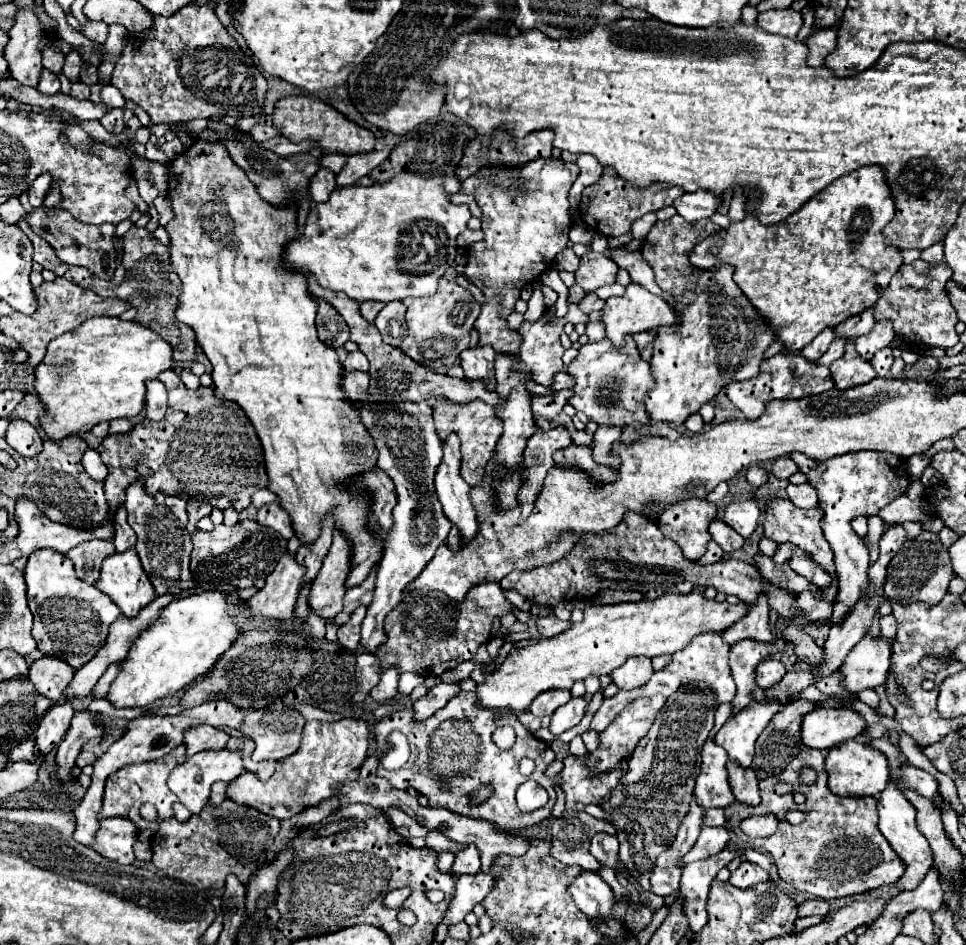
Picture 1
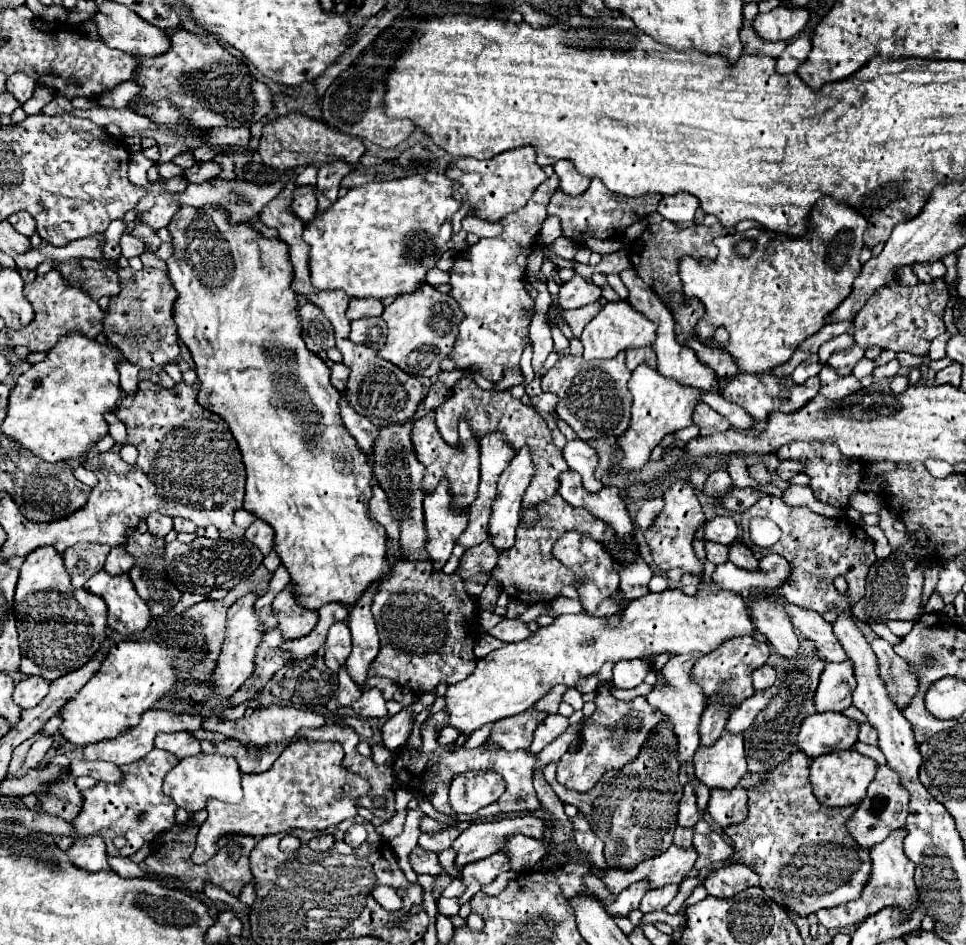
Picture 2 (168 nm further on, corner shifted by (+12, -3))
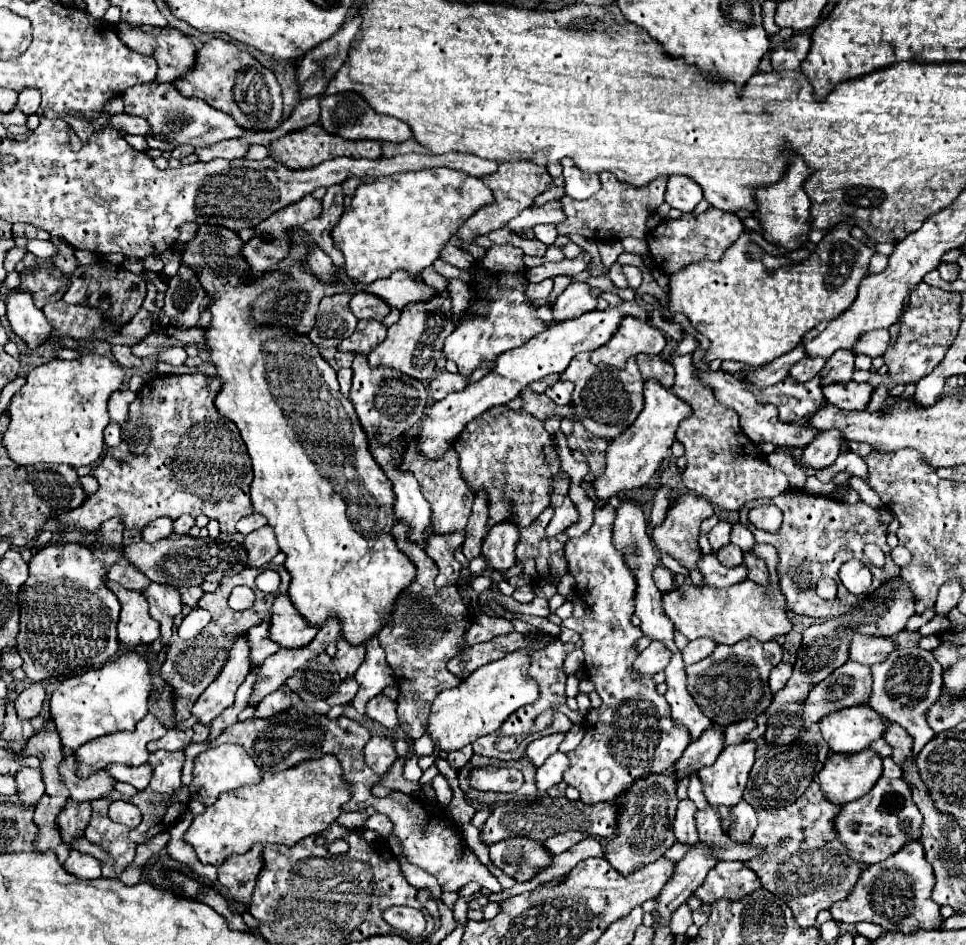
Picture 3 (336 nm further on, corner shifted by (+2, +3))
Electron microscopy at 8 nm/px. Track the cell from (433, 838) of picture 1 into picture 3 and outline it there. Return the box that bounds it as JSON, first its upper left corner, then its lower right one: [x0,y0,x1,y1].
[364,813,393,837]

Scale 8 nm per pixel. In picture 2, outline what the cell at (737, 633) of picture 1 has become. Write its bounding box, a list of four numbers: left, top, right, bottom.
[692,635,770,707]

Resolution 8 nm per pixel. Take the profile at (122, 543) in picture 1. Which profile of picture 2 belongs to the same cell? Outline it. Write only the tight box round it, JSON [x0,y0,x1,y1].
[104,545,132,575]

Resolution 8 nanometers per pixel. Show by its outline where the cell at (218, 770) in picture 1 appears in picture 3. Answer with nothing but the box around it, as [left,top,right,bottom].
[190,743,262,805]

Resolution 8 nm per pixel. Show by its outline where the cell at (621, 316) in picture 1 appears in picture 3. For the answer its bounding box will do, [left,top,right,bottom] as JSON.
[592,317,666,369]

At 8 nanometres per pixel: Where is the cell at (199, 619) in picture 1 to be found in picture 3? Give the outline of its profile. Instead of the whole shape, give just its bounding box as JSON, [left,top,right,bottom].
[50,651,152,751]

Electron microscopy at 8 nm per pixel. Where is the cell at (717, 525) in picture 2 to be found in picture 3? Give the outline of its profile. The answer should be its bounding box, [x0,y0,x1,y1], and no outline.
[708,521,732,553]

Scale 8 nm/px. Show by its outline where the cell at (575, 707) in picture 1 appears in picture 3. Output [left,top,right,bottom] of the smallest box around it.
[526,735,564,769]

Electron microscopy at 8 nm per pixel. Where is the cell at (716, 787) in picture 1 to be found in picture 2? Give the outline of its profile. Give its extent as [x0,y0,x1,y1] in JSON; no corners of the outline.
[678,783,700,827]

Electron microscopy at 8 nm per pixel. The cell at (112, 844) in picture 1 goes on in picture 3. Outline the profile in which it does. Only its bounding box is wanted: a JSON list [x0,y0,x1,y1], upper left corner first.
[64,849,102,881]

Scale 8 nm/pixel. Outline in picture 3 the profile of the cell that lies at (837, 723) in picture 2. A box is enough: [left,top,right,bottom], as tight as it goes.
[820,705,888,753]

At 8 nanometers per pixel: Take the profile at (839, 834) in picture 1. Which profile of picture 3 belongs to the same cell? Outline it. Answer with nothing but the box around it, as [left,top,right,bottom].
[746,781,862,927]

